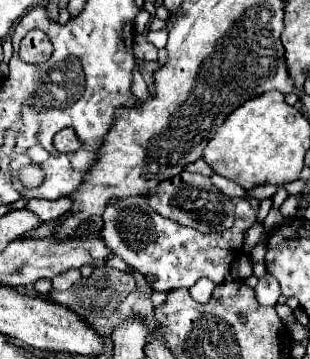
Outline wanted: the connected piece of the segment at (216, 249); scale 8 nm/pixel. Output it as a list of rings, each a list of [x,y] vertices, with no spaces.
[[[125,197],[107,205],[103,213],[101,237],[113,255],[119,255],[131,267],[137,267],[143,275],[155,275],[159,281],[151,283],[157,291],[189,289],[197,279],[209,277],[221,283],[229,275],[229,265],[241,255],[245,231],[257,221],[253,211],[235,217],[235,225],[221,233],[201,233],[193,227],[185,227],[173,219],[155,213],[145,197]]]

